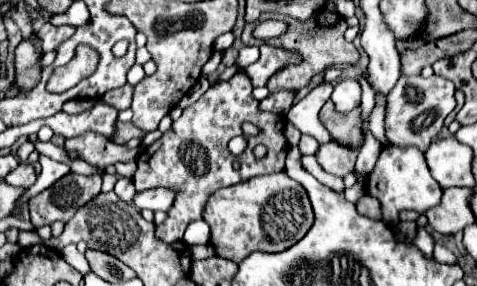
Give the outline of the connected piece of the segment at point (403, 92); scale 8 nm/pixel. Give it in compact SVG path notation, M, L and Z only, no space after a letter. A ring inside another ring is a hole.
M401 75L393 91L389 93L389 103L387 103L387 113L385 113L385 137L391 145L399 147L409 147L415 145L421 151L429 147L433 137L443 127L445 117L455 109L455 87L451 81L431 75L431 77L421 77L421 75L411 75L405 77Z

